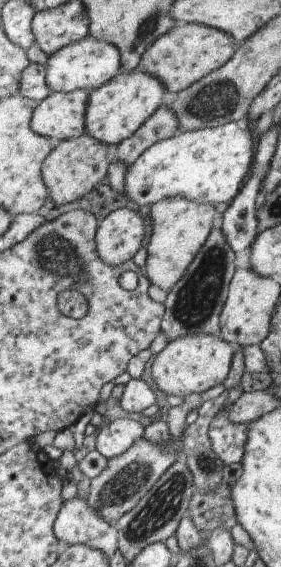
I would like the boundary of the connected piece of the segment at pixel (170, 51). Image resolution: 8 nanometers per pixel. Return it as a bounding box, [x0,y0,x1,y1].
[138,23,237,97]

